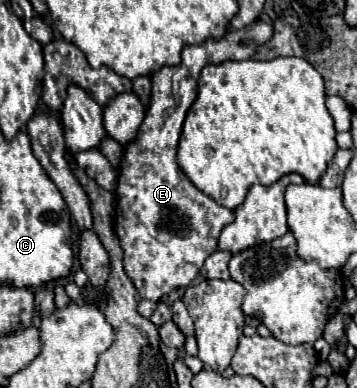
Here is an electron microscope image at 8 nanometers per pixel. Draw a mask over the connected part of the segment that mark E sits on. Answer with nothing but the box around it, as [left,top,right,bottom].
[116,20,272,302]

